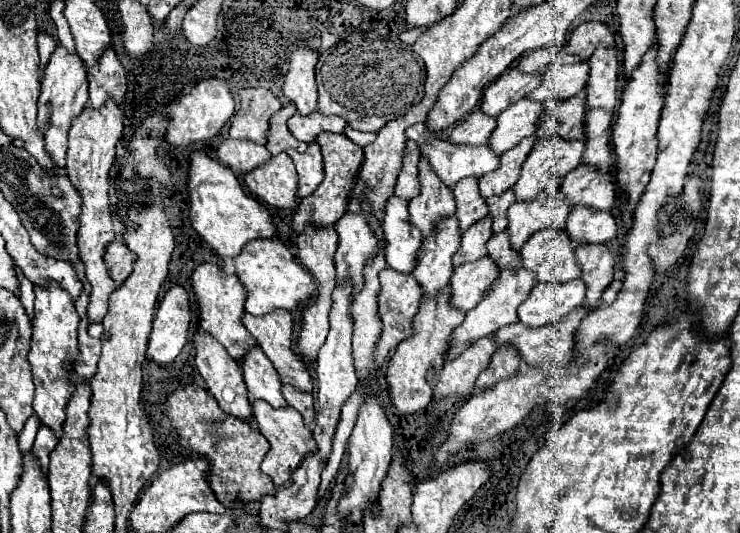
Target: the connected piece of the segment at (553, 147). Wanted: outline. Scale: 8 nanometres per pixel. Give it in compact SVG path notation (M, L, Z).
M549 137L545 141L535 143L535 147L531 149L531 153L527 155L523 167L521 167L521 177L519 181L513 185L513 193L515 193L515 201L533 201L537 197L537 193L545 191L551 183L559 185L561 177L565 177L569 171L573 171L583 155L583 143L581 141L563 141L563 139L555 139Z

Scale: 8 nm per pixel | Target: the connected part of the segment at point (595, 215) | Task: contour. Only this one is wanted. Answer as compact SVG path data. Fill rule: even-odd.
M575 205L569 213L565 231L573 241L573 245L579 245L579 243L603 245L617 235L617 223L611 211L597 211L591 207Z

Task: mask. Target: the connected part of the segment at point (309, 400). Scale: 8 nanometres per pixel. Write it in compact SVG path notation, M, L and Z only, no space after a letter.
M283 383L281 385L281 393L283 393L285 401L303 415L305 425L307 423L313 423L313 397L311 397L311 393L305 393L301 389L295 389L289 383Z

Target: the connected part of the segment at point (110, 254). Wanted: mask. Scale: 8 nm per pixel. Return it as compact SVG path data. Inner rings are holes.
M111 241L105 251L105 263L109 267L109 275L113 277L113 281L121 285L133 269L135 253L127 245L123 245L123 241Z

